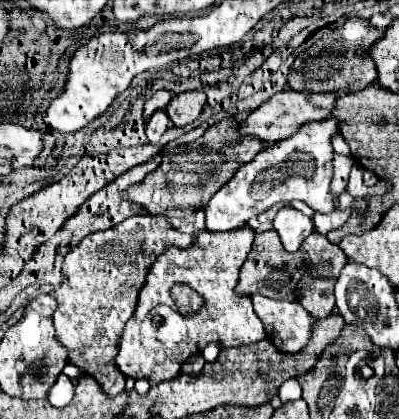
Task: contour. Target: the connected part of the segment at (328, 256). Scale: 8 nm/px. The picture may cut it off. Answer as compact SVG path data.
M274 229L264 231L256 235L252 251L248 253L242 269L240 269L240 281L236 283L236 293L238 295L252 295L260 293L264 297L272 299L286 299L286 301L296 301L304 305L312 317L322 319L328 317L334 309L334 297L332 297L332 285L336 283L336 277L340 277L340 269L348 263L346 255L338 249L338 245L330 243L326 235L312 233L296 253L288 253L280 237Z

